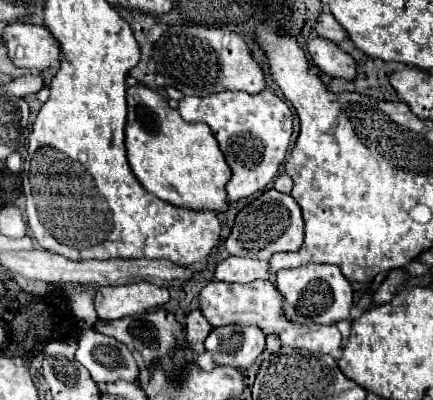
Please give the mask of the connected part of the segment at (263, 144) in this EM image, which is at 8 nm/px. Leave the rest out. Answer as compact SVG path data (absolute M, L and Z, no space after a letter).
M264 89L256 95L244 93L244 91L222 91L210 97L182 97L178 101L178 111L182 115L184 121L192 121L192 123L206 123L214 137L220 143L220 149L232 169L232 179L226 185L226 193L228 193L228 201L240 201L244 197L254 195L256 191L264 189L278 173L278 167L282 163L282 159L286 157L286 151L290 147L290 135L292 135L292 111L288 109L288 105L276 97L272 91Z

